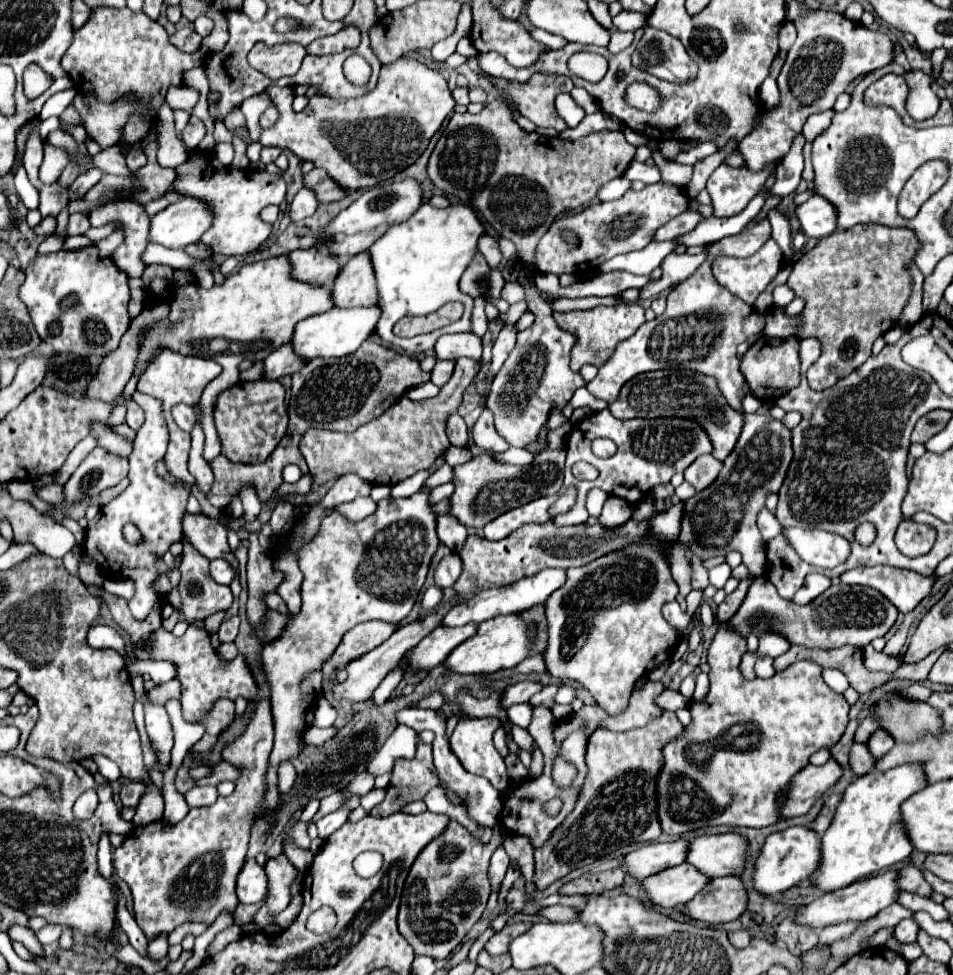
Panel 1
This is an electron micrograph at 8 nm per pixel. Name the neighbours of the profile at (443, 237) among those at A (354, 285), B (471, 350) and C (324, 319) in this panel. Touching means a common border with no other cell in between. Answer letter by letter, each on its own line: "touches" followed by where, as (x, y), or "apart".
A: touches (374, 276)
B: touches (449, 333)
C: touches (379, 318)

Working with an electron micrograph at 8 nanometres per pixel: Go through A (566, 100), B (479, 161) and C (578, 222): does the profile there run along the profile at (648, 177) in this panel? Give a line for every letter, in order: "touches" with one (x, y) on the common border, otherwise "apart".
A: apart
B: touches (627, 167)
C: touches (654, 183)

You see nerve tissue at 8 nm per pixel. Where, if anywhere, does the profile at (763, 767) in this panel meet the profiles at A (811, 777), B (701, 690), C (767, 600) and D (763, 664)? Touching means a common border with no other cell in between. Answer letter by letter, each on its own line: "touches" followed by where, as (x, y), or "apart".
A: touches (788, 790)
B: touches (707, 692)
C: touches (735, 632)
D: touches (766, 678)

